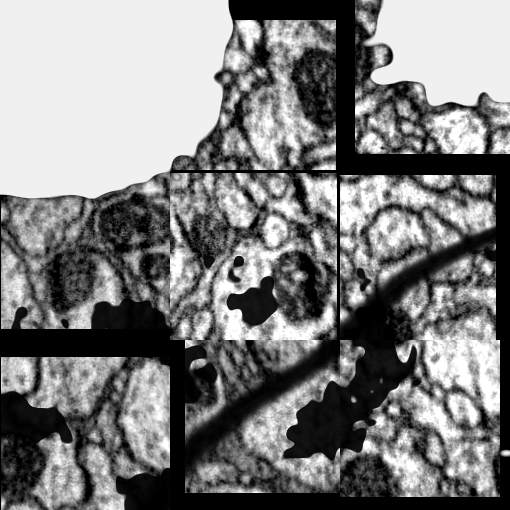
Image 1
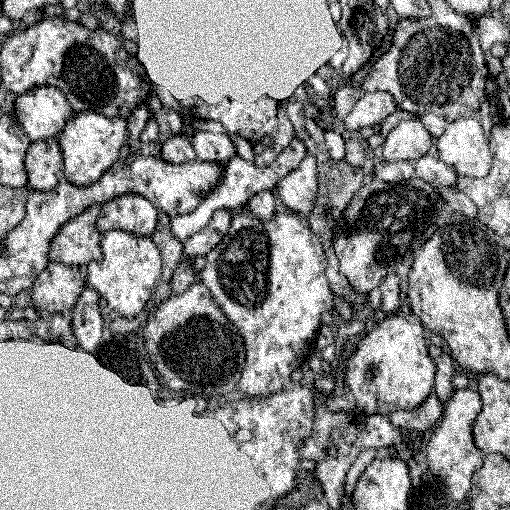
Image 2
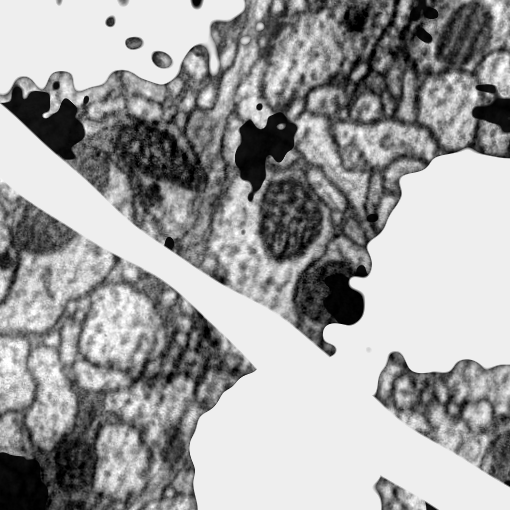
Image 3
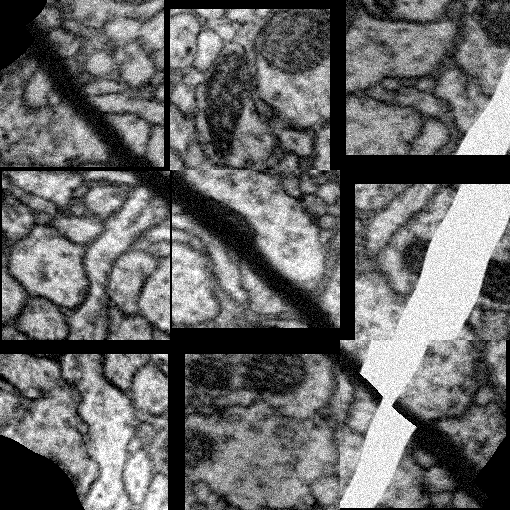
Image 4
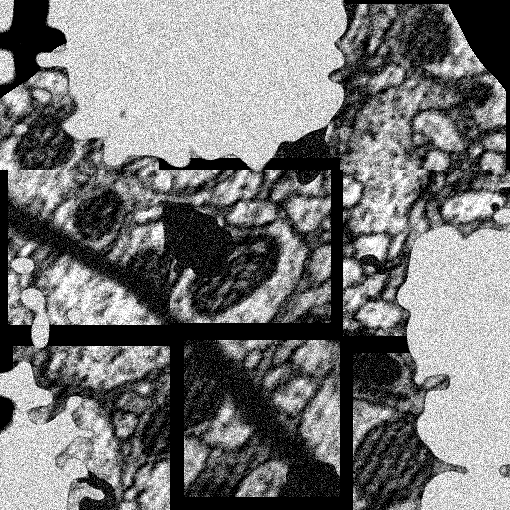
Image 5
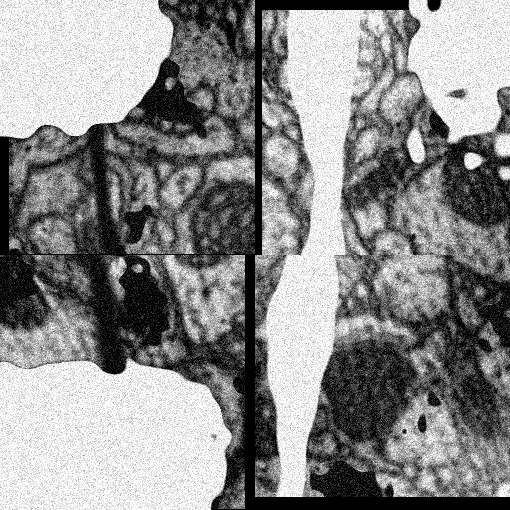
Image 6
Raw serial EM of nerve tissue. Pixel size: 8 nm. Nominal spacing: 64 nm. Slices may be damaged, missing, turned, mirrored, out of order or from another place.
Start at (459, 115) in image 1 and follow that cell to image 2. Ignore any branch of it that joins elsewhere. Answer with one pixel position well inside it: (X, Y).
(92, 143)

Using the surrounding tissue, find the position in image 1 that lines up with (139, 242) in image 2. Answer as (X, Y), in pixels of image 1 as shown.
(394, 262)

